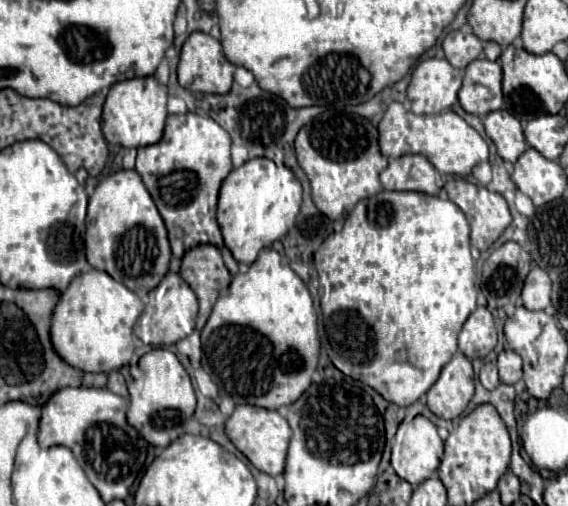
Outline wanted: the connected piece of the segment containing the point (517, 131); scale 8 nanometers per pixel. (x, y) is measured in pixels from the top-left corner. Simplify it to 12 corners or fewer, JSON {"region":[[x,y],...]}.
{"region":[[490,112],[484,128],[504,160],[526,150],[520,120]]}

